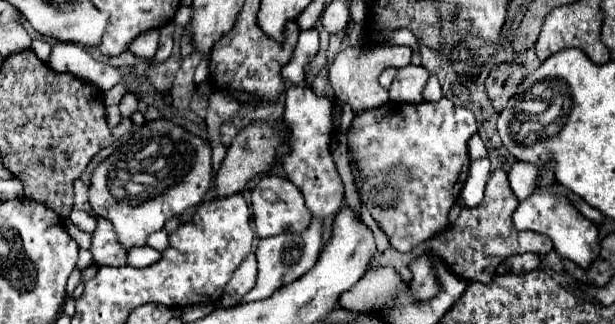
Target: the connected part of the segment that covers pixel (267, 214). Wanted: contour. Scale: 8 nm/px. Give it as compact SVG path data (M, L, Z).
M264 177L260 185L252 191L252 209L254 209L254 225L260 237L272 237L280 233L302 233L312 223L312 213L302 201L302 193L294 183L282 177Z

